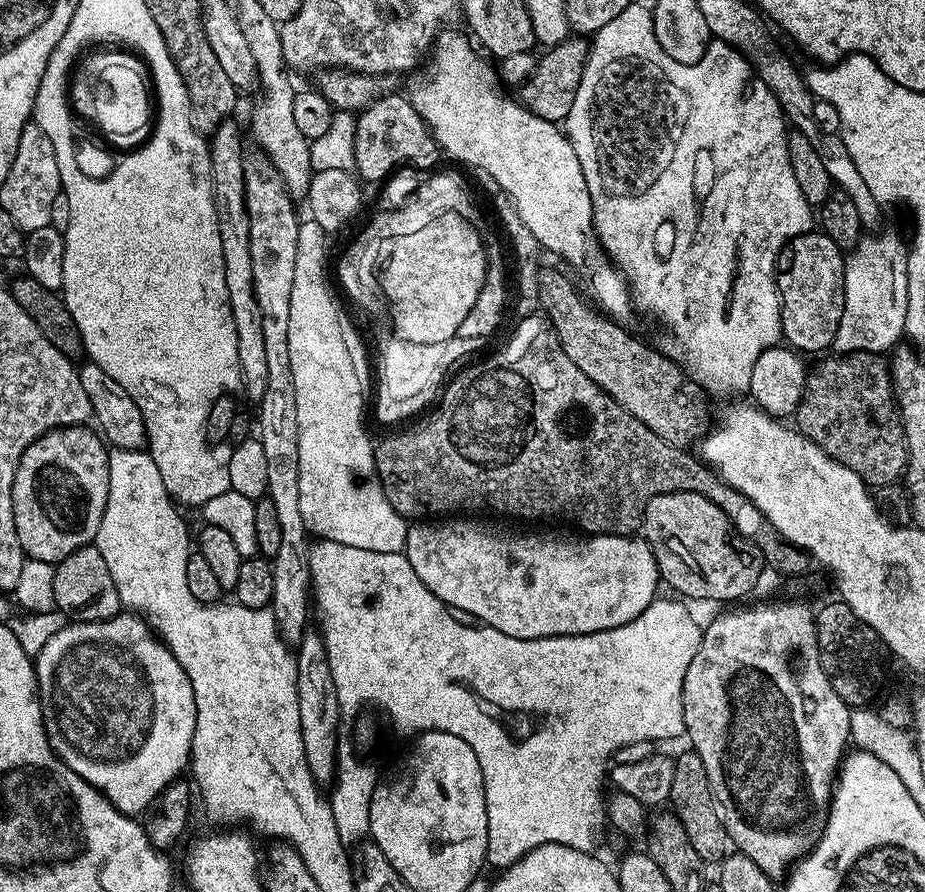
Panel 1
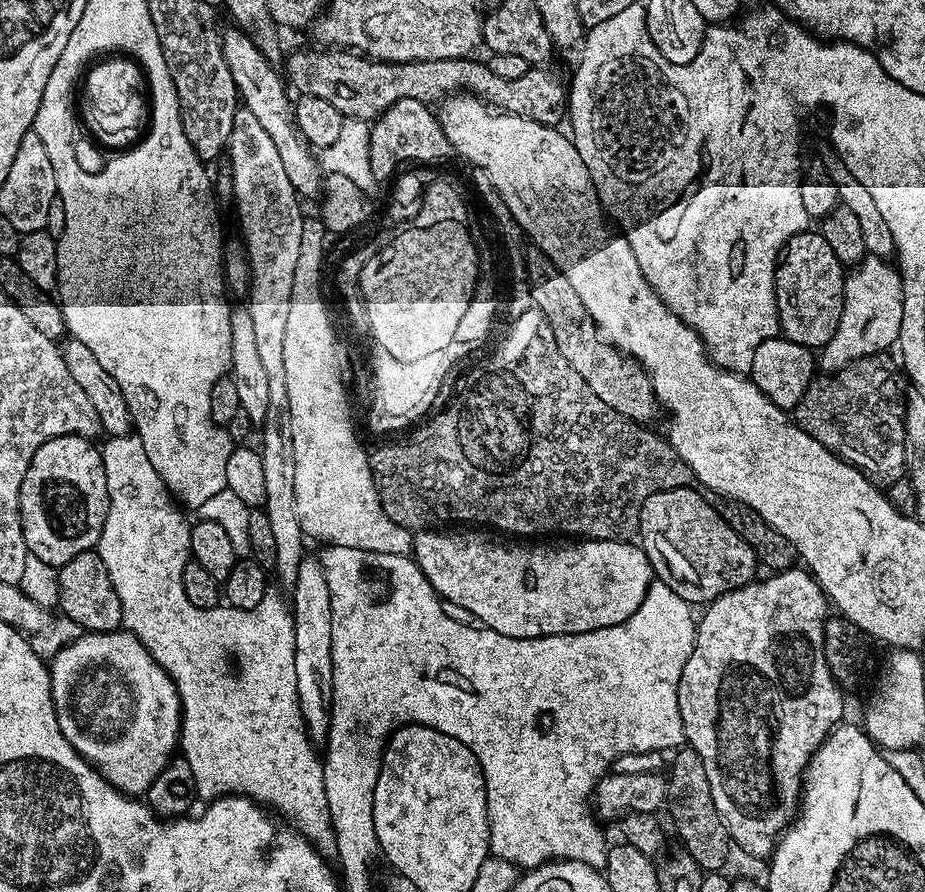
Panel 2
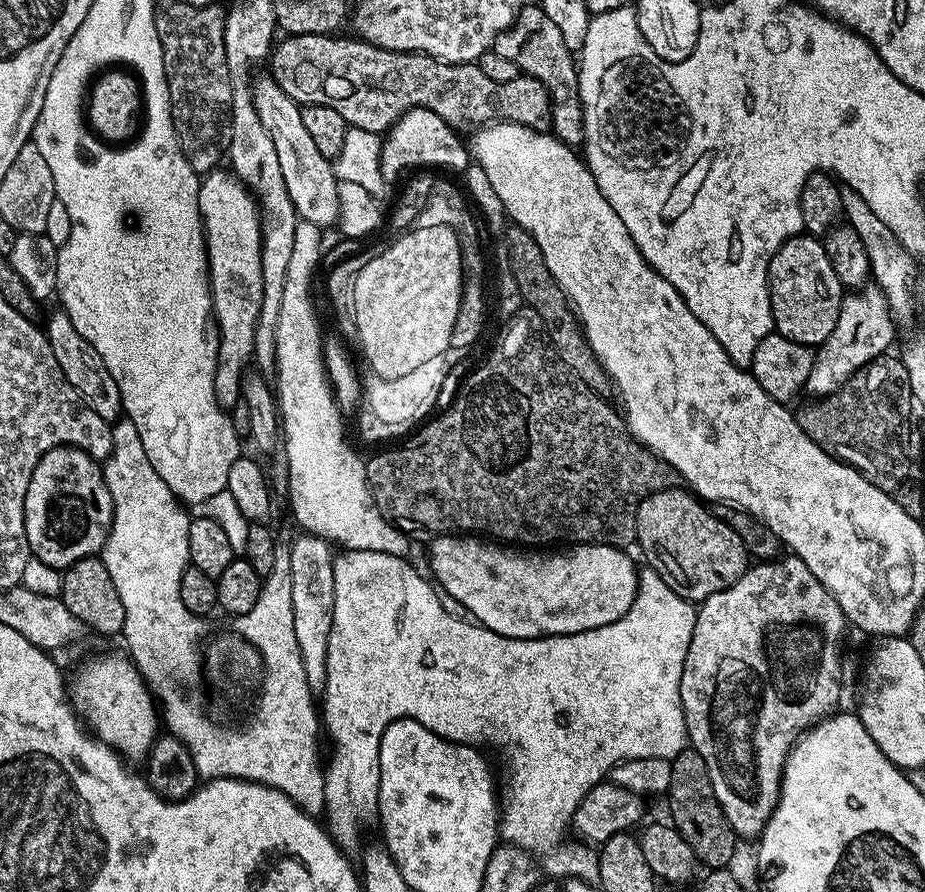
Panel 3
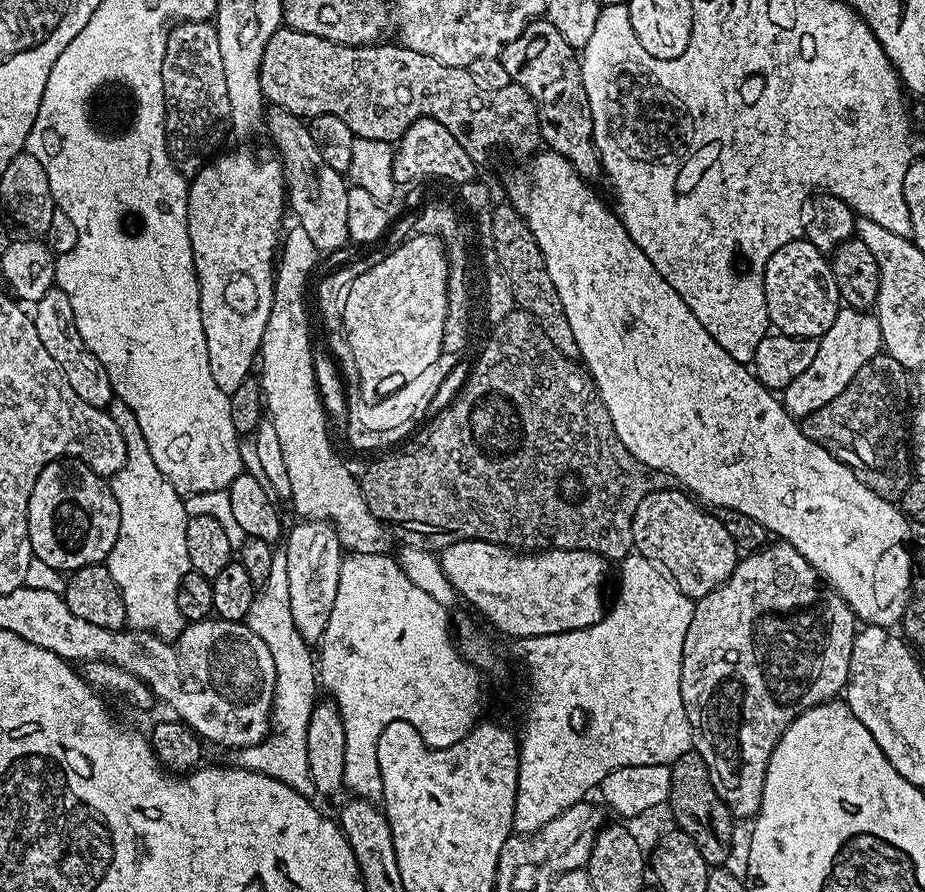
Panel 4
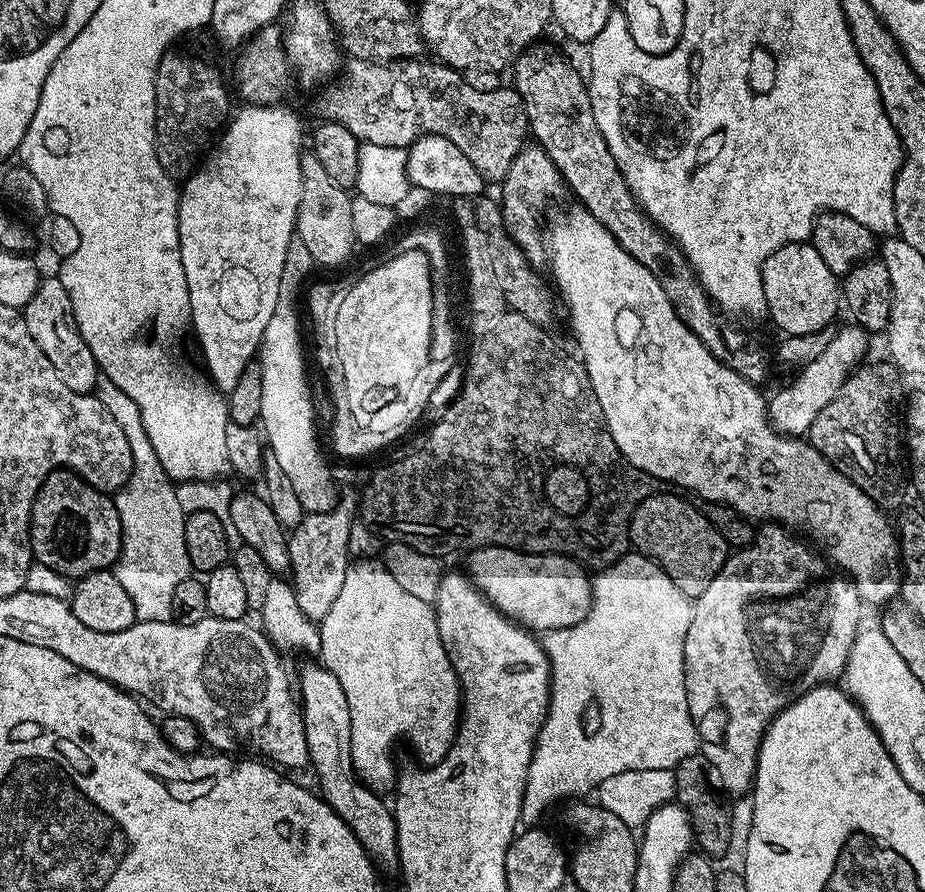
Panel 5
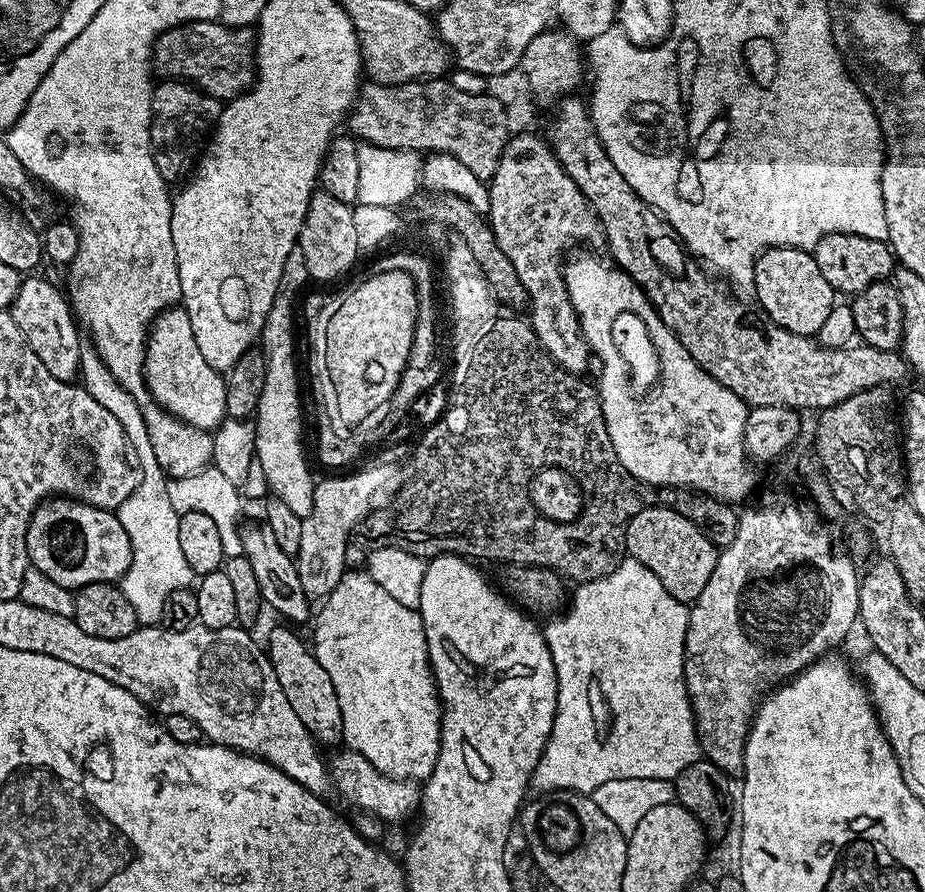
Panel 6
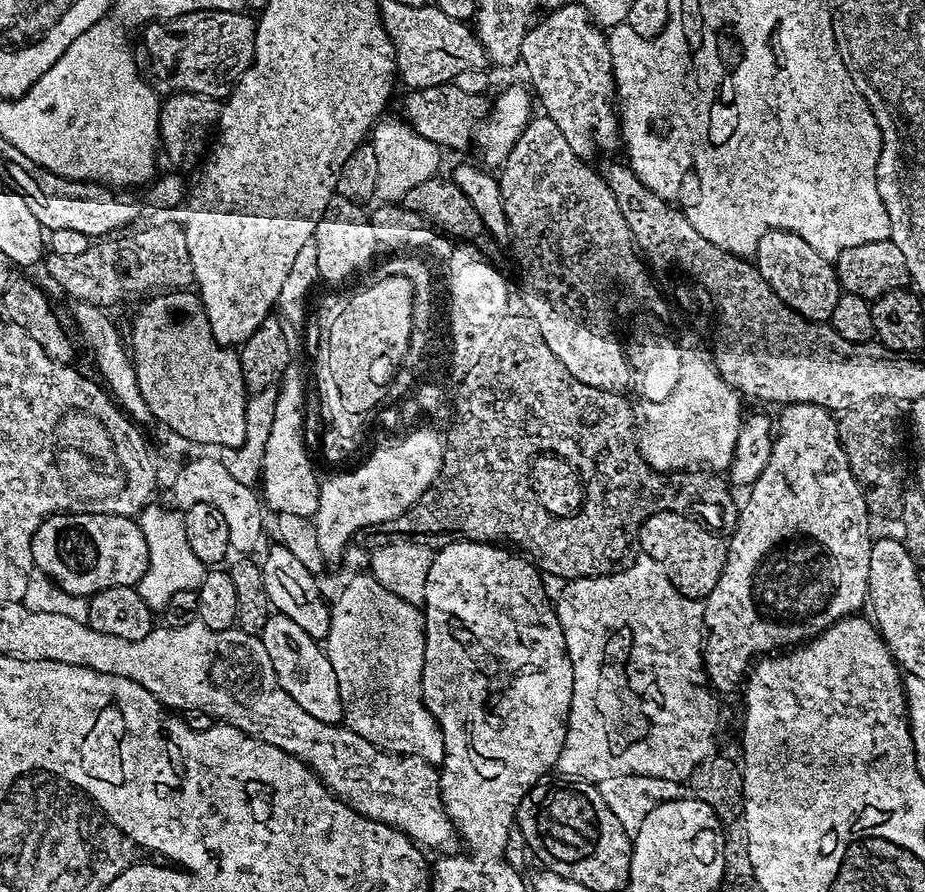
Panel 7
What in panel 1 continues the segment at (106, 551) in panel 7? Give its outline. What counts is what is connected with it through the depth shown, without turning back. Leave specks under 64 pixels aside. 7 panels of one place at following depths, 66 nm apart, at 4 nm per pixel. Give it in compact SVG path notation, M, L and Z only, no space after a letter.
M88 426L53 428L45 436L39 436L34 443L26 446L26 450L18 462L18 470L14 474L14 526L18 530L18 542L31 559L57 565L70 554L74 554L74 550L78 550L82 546L95 541L98 534L98 526L102 522L104 511L108 505L108 453L109 449L106 447L105 441Z

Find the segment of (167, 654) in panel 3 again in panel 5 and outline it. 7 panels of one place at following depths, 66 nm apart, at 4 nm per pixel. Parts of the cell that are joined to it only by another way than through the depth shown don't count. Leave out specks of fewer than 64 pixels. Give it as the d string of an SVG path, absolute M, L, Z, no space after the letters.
M107 382L95 385L94 395L108 411L110 418L122 426L126 442L132 451L132 473L123 488L115 493L116 509L120 515L120 559L114 565L118 582L134 602L137 620L172 620L174 586L186 578L186 542L184 541L184 511L178 506L173 481L168 479L146 438L142 414L133 400L126 398L118 386Z

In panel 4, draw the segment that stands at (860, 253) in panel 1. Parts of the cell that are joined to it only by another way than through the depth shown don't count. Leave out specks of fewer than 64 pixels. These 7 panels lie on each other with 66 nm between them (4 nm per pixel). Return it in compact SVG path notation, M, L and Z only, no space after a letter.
M847 306L841 307L834 325L819 337L818 351L812 364L782 392L782 403L792 417L804 419L827 402L842 394L850 379L870 360L881 353L881 327L873 313Z

